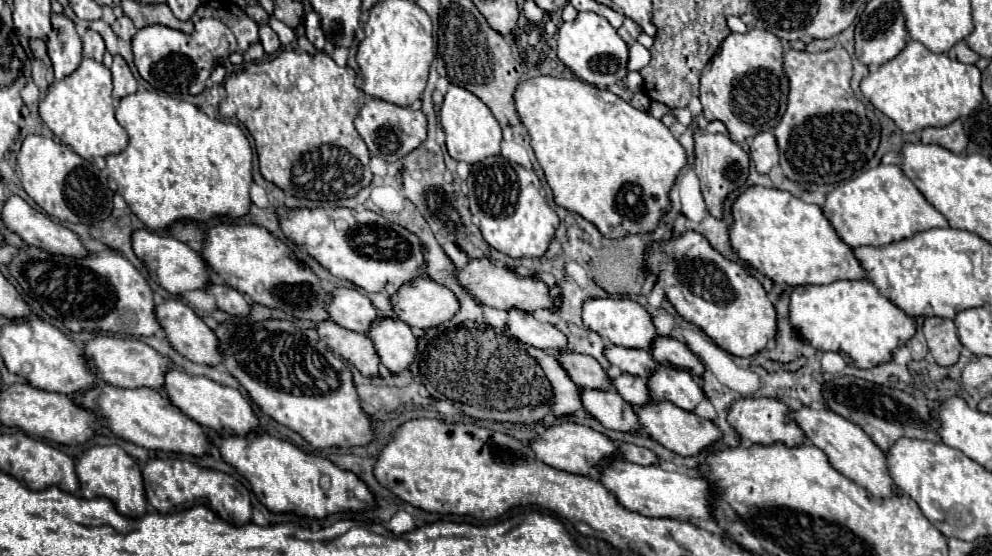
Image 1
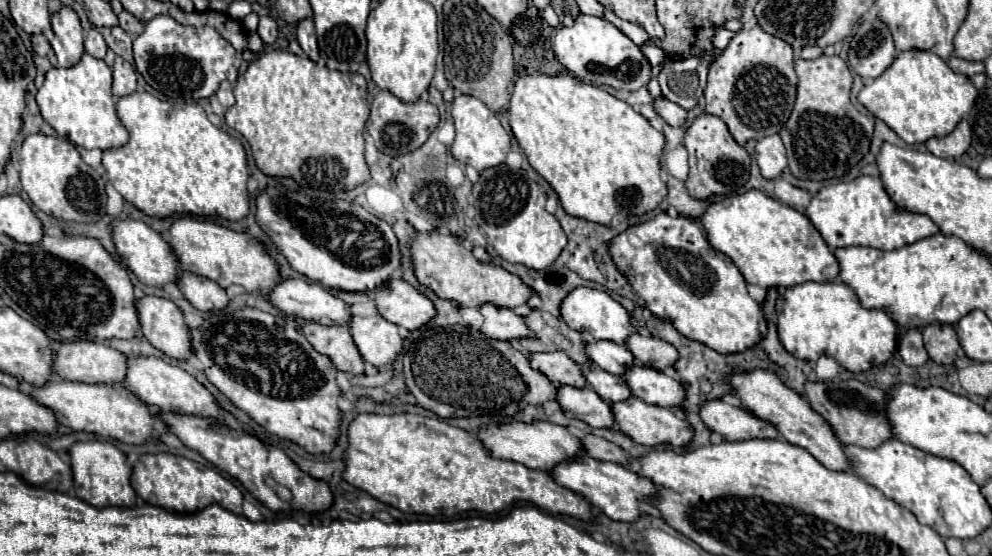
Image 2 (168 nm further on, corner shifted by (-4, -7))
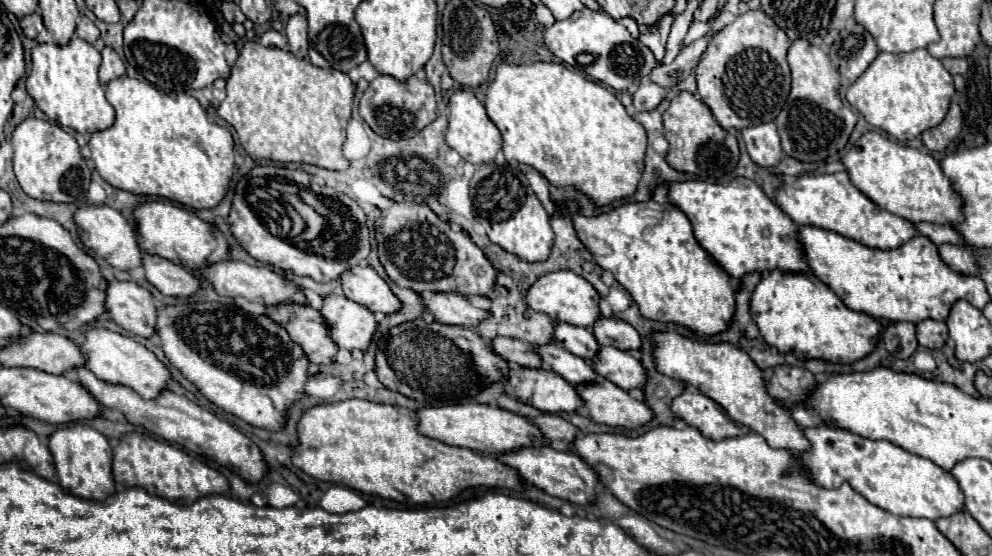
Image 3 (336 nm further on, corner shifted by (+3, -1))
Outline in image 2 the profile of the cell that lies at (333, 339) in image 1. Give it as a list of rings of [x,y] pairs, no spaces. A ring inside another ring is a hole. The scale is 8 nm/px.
[[[305,322],[299,332],[319,352],[329,356],[333,366],[341,372],[363,374],[363,358],[353,346],[353,338],[347,326],[321,326],[317,322]]]

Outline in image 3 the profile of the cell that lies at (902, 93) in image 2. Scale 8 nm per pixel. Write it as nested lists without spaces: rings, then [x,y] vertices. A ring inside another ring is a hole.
[[[926,48],[912,52],[880,52],[868,70],[848,88],[846,100],[860,110],[868,124],[898,136],[898,140],[912,140],[924,130],[938,126],[954,96],[954,80],[940,60],[930,56]]]

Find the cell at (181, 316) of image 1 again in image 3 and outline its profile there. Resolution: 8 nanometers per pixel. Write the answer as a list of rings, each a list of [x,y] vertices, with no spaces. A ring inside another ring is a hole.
[[[108,282],[106,308],[116,324],[124,330],[152,338],[158,310],[152,294],[136,282]]]

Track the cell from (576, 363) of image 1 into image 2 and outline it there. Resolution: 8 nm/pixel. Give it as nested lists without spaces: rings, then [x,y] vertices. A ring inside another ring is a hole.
[[[529,352],[527,360],[533,370],[543,372],[555,386],[569,384],[583,388],[585,378],[581,378],[581,368],[571,358],[565,358],[561,352]]]

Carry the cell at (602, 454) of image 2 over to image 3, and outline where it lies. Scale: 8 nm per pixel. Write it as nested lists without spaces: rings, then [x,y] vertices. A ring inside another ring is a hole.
[[[540,414],[532,422],[550,440],[552,448],[564,450],[564,452],[574,452],[574,448],[570,448],[570,444],[574,444],[574,436],[578,436],[578,428],[574,424],[566,422],[560,416],[552,416],[552,414]]]

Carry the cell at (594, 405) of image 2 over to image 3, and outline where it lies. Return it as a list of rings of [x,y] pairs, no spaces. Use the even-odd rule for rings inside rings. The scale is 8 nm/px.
[[[510,368],[508,392],[524,404],[530,404],[542,412],[578,412],[584,408],[576,388],[550,370]]]

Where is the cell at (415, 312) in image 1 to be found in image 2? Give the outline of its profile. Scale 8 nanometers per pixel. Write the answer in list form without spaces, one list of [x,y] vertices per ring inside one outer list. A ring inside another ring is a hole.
[[[389,278],[373,294],[379,314],[407,330],[417,330],[435,316],[431,300],[401,278]]]

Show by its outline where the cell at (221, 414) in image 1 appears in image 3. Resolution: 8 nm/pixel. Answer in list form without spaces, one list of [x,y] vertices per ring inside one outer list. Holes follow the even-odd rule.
[[[92,328],[86,334],[82,352],[88,358],[88,368],[100,380],[106,380],[108,384],[122,384],[122,386],[134,388],[134,392],[138,392],[144,400],[152,400],[154,396],[158,396],[158,392],[166,390],[170,382],[174,382],[170,370],[154,356],[154,352],[150,352],[148,348],[144,348],[142,344],[138,344],[128,336],[114,334],[104,328]]]

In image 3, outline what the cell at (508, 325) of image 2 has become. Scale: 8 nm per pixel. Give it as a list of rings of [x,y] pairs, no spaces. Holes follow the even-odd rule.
[[[454,292],[432,294],[424,300],[424,304],[426,304],[426,310],[434,316],[434,320],[442,324],[476,328],[482,320],[490,316],[488,310],[472,306],[462,294],[454,294]]]

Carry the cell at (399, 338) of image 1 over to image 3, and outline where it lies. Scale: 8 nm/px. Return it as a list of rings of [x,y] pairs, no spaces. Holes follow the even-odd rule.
[[[330,294],[324,298],[324,308],[320,310],[320,314],[330,328],[332,340],[340,348],[360,352],[368,350],[378,322],[366,306],[352,302],[342,294]]]

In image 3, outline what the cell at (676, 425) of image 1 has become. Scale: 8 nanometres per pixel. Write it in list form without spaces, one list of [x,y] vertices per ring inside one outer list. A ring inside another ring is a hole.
[[[608,380],[584,386],[580,384],[576,386],[576,390],[582,396],[586,408],[590,410],[594,422],[636,430],[646,426],[654,418],[654,412],[648,404],[632,398],[626,390],[610,384]]]

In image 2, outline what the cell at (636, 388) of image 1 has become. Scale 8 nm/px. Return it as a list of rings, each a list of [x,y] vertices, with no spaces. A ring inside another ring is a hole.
[[[583,364],[581,366],[583,376],[587,380],[587,384],[605,400],[605,402],[621,402],[625,398],[629,398],[629,390],[625,390],[625,382],[621,382],[619,376],[613,376],[597,366],[591,364]]]

